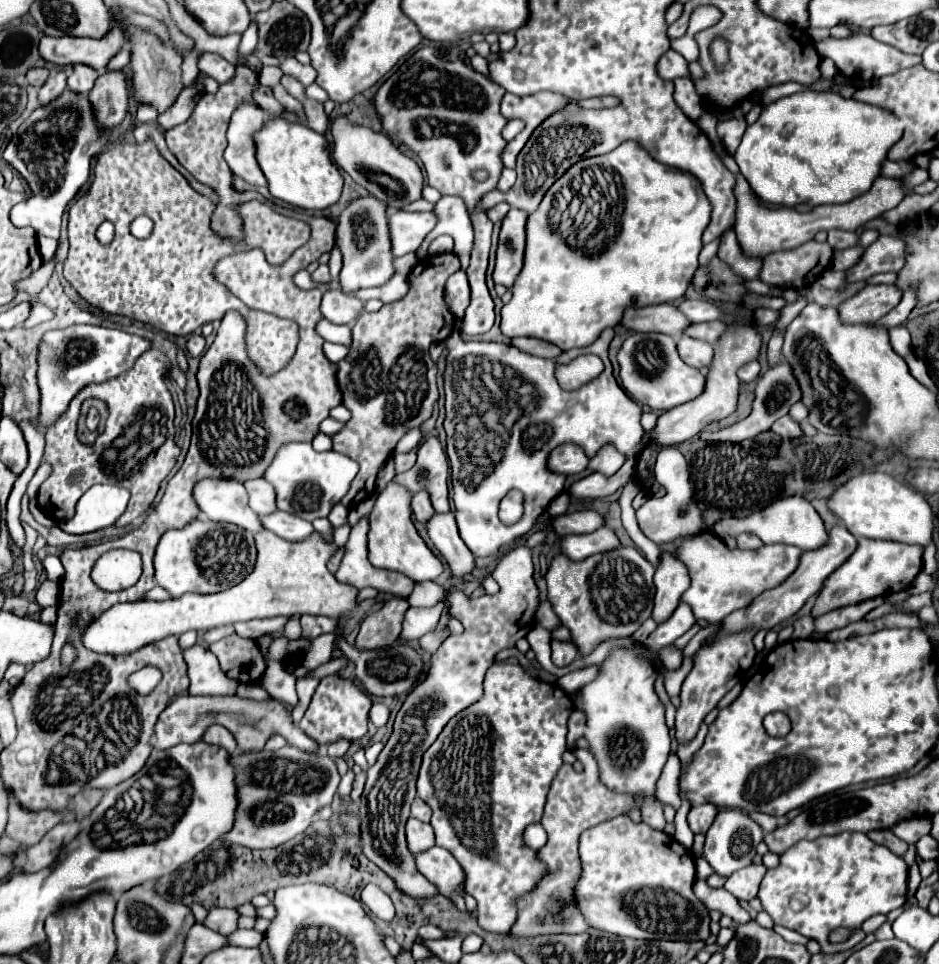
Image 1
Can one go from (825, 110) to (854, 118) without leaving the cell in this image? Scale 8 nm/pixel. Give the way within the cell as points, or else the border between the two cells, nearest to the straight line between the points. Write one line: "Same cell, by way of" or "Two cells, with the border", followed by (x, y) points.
Same cell, by way of (839, 117)

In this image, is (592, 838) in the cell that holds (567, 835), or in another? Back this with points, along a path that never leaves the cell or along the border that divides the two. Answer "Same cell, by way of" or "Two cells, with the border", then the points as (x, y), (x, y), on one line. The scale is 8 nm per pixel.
Two cells, with the border (581, 877), (582, 863), (579, 855), (579, 839), (581, 834), (592, 828), (592, 826), (597, 826), (612, 818), (616, 818), (616, 816), (624, 815)

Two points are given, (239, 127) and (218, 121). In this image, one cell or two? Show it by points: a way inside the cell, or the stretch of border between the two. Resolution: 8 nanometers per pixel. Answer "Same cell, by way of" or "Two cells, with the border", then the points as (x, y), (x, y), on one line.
Two cells, with the border (233, 175), (224, 158), (230, 120), (240, 106), (257, 105)

